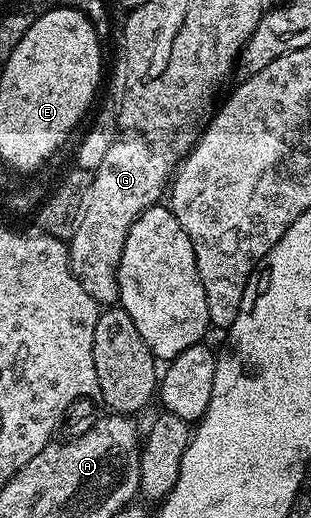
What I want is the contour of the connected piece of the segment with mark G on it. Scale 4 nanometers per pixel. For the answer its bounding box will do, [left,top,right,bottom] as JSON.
[67,136,175,304]

